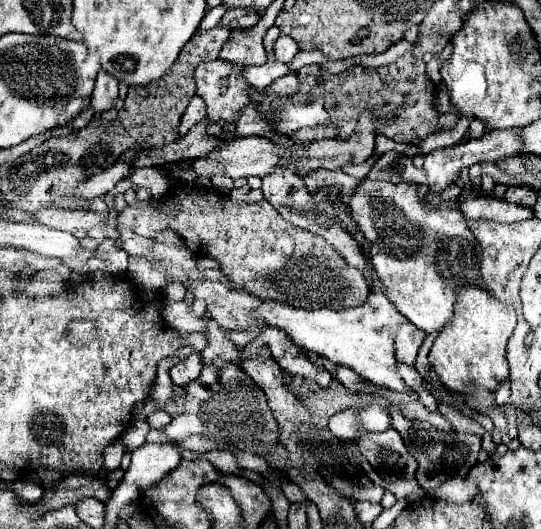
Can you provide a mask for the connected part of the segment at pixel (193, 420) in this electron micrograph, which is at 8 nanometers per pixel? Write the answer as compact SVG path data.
M181 414L171 420L169 426L163 428L163 432L169 436L171 442L181 442L187 436L199 434L199 436L211 436L207 434L207 426L203 426L203 420L197 414Z

